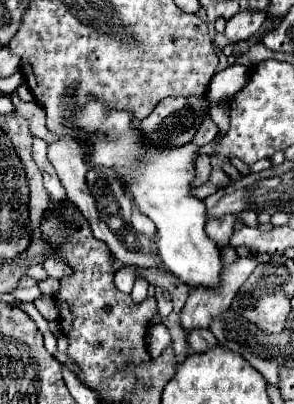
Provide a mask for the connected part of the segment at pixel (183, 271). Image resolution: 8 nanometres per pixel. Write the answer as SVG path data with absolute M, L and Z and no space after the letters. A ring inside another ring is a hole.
M90 101L75 113L75 119L71 115L71 109L67 109L67 121L73 123L75 128L83 127L90 135L91 151L89 161L95 165L107 165L115 167L119 173L123 185L131 191L137 207L143 215L147 215L155 227L157 227L157 245L159 255L163 259L163 265L185 285L189 287L205 287L205 289L217 289L221 285L221 271L223 261L219 247L207 239L205 233L205 207L201 199L195 199L189 195L189 183L195 175L195 167L191 165L197 147L187 143L183 147L177 147L175 151L151 151L145 149L143 153L135 151L135 129L131 127L131 113L127 111L103 111L98 101ZM95 131L104 131L104 135L95 135Z

